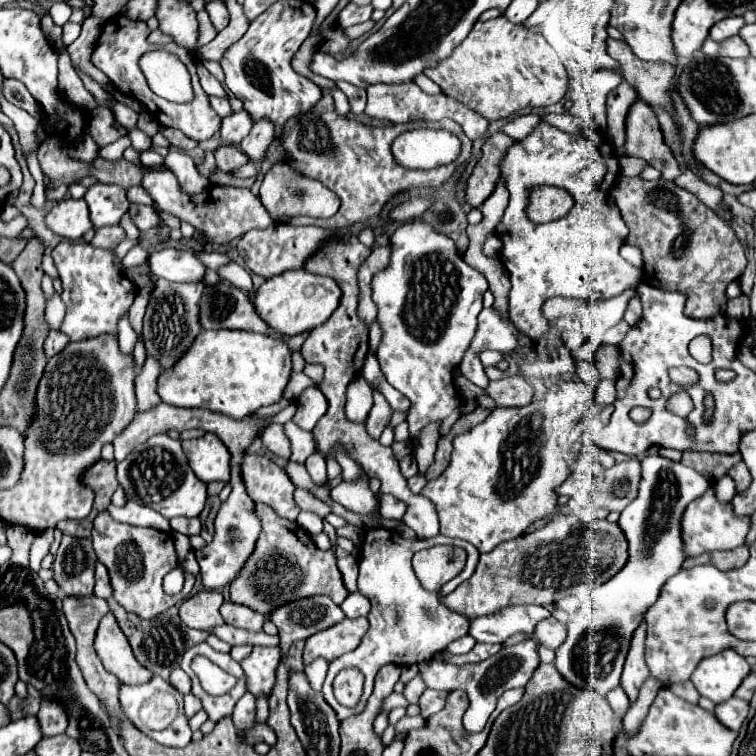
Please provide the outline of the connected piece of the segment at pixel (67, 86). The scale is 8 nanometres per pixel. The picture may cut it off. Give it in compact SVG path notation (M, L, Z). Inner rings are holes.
M62 48L58 54L60 54L58 58L60 58L60 92L62 92L62 96L66 96L66 100L72 100L72 104L86 108L88 112L94 110L98 104L96 104L94 96L84 88L82 80L76 76L70 52L66 48Z

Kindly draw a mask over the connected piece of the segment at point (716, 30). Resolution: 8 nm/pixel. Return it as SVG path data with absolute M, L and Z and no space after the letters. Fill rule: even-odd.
M742 16L724 18L724 20L720 20L718 24L714 24L714 26L710 28L710 38L714 38L714 40L726 40L726 38L738 34L738 30L740 30L744 24L746 24L746 20L744 20Z

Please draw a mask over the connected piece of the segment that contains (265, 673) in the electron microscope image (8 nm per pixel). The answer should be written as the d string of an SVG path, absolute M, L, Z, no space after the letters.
M258 646L240 664L242 664L244 676L246 676L248 692L254 694L256 698L270 696L272 688L276 684L276 670L278 670L278 664L280 664L278 648Z

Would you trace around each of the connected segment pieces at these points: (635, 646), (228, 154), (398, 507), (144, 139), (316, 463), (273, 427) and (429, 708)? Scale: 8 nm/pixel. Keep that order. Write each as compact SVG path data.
M642 622L632 634L630 652L626 656L626 664L622 672L622 688L632 702L638 696L638 688L648 678L648 668L644 662L644 638L646 638L646 622Z
M226 146L226 148L216 150L216 166L222 172L232 174L234 170L242 168L244 164L248 164L248 158L236 146Z
M384 494L384 496L382 496L380 514L382 514L386 520L402 520L404 514L406 514L406 504L400 502L400 500L396 500L396 498L390 496L390 494Z
M136 126L128 130L128 136L130 136L130 140L132 140L132 148L136 148L136 150L148 150L148 148L150 148L150 142L152 142L152 140L150 140L142 130L138 130Z
M314 452L312 456L308 456L306 468L308 468L308 474L312 476L312 480L316 484L322 484L322 482L328 480L328 476L326 476L326 460L318 452Z
M270 424L266 432L262 434L262 444L272 452L282 458L290 458L290 442L284 436L282 424Z
M424 690L418 700L420 716L426 718L426 716L440 712L446 706L446 696L448 696L448 692L444 692L444 690Z

